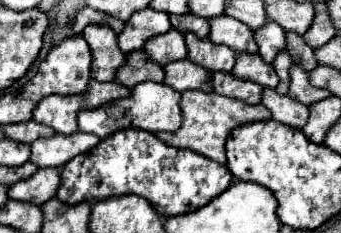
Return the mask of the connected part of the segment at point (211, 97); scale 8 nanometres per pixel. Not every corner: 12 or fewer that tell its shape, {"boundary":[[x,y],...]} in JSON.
{"boundary":[[215,92],[181,96],[183,124],[159,132],[169,146],[225,164],[241,124],[271,120],[263,104]]}

